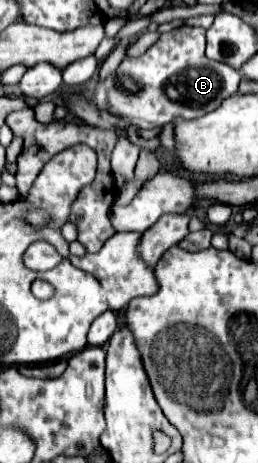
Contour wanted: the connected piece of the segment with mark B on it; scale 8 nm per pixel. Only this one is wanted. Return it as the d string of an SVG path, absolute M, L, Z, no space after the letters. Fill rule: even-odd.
M184 24L162 34L142 56L124 58L118 70L96 86L92 100L98 108L124 118L138 128L160 128L178 116L188 120L200 118L232 96L242 80L240 72L232 70L232 66L206 58L204 44L204 28Z

